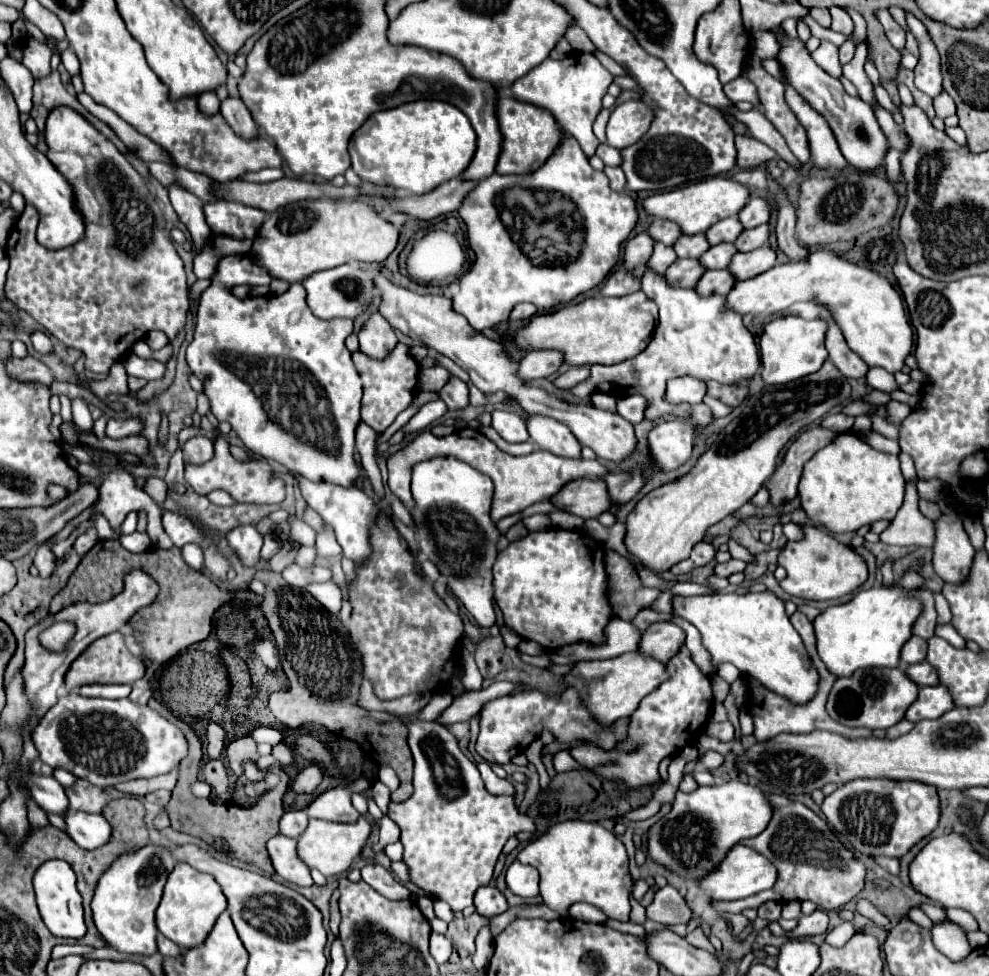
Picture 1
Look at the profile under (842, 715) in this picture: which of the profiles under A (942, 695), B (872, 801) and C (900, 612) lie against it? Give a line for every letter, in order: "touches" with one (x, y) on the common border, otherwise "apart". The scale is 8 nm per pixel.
A: touches (912, 702)
B: apart
C: touches (868, 668)

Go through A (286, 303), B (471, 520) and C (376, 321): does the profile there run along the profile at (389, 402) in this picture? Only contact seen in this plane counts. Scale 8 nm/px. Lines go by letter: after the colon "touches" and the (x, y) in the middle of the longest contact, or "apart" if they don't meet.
A: touches (361, 386)
B: apart
C: touches (375, 357)

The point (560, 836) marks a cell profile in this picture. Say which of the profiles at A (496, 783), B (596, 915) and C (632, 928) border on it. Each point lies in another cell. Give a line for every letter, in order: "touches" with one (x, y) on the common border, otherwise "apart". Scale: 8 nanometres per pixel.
A: apart
B: touches (589, 904)
C: touches (618, 920)

